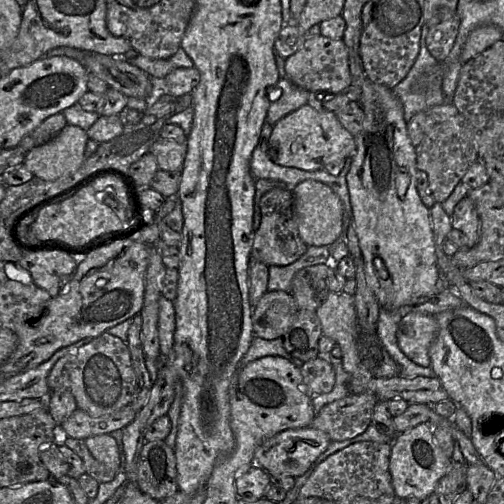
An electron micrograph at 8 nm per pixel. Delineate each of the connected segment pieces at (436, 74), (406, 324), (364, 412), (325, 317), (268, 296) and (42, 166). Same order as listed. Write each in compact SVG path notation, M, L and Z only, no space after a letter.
M424 23L421 29L420 49L416 61L406 77L392 89L403 104L406 123L417 113L426 112L430 107L445 103L442 91L443 65L433 58L426 46L428 27Z
M419 312L404 315L398 325L397 342L400 350L414 363L430 367L429 348L438 331L435 316Z
M372 393L348 394L326 404L316 414L310 427L325 432L332 442L349 440L369 427L378 401Z
M329 292L324 302L317 308L316 314L322 334L334 340L341 348L343 368L351 375L359 366L354 298L344 292Z
M267 291L252 310L255 337L266 340L283 337L292 325L298 311L298 306L290 293Z
M67 124L50 141L27 152L23 164L35 177L46 181L65 177L83 164L88 139L85 130Z

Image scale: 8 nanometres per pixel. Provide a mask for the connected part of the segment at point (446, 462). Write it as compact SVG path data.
M422 423L396 436L392 443L389 470L392 486L397 497L409 499L411 497L429 497L435 492L438 481L451 468L453 460L448 458L435 441L432 426Z

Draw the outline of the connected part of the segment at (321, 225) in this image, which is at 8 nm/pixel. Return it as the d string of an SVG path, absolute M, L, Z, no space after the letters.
M305 180L293 189L294 213L301 240L307 246L330 246L341 235L343 205L339 197L326 184Z

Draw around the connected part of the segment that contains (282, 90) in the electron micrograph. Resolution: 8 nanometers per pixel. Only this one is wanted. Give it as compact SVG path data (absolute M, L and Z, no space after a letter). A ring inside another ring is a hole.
M287 77L278 80L265 121L275 125L284 116L307 104L309 91L296 86Z

